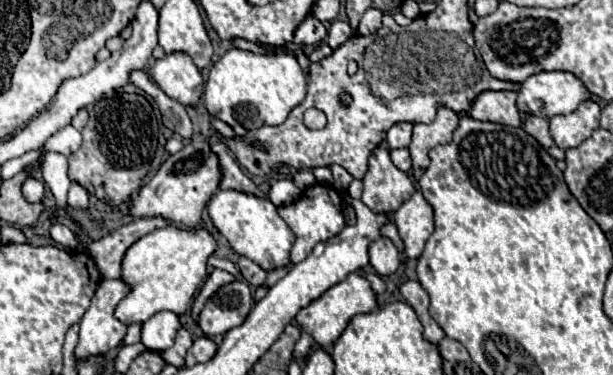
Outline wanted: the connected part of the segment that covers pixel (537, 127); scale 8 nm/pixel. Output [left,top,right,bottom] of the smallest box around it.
[523,116,553,148]

